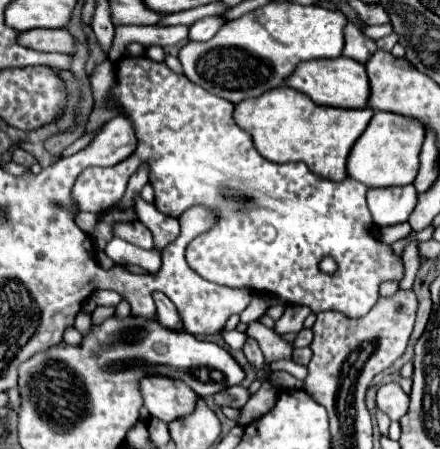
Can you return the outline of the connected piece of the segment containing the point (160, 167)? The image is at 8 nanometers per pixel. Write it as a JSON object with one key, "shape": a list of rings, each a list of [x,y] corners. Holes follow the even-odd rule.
{"shape":[[[123,56],[117,62],[117,82],[109,90],[109,106],[119,110],[121,116],[133,124],[137,148],[129,158],[115,166],[89,166],[79,174],[73,198],[81,212],[105,212],[119,196],[123,196],[127,180],[141,166],[147,166],[159,212],[179,218],[193,206],[205,206],[217,216],[213,228],[189,242],[185,254],[189,266],[209,282],[229,288],[249,288],[257,294],[273,294],[287,304],[305,304],[315,314],[337,310],[347,318],[363,318],[379,300],[381,282],[403,280],[405,266],[401,256],[375,234],[375,222],[365,202],[365,184],[355,182],[353,178],[341,182],[321,178],[303,162],[275,164],[265,160],[255,150],[251,136],[233,122],[231,102],[191,84],[165,62],[153,62],[145,56]],[[325,256],[331,256],[337,262],[333,274],[325,274],[319,268],[319,262]]]}

